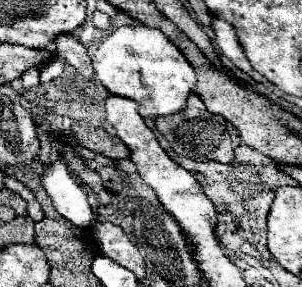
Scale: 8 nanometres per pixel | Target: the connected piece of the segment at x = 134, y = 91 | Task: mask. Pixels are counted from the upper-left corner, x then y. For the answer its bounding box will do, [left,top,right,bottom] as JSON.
[93,24,197,118]

